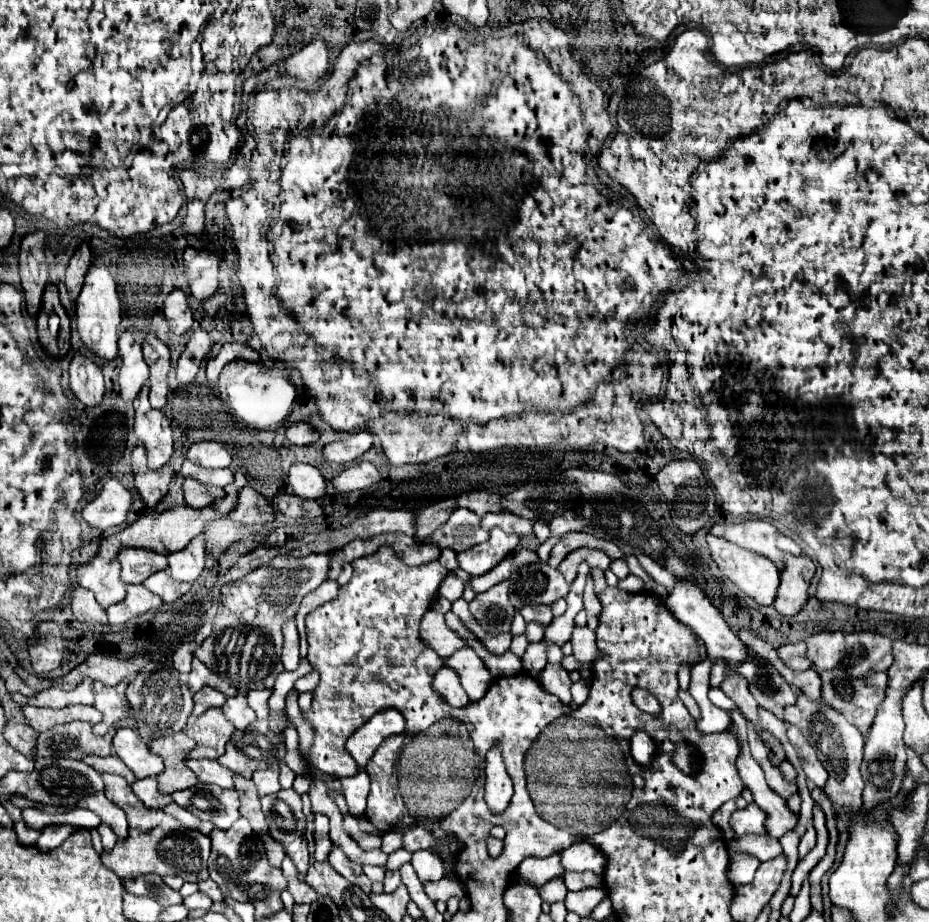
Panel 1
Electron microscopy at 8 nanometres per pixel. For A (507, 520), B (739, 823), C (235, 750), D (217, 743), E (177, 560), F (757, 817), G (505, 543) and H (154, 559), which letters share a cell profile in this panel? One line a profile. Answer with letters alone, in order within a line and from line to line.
A
B F
C
D
E
G
H

